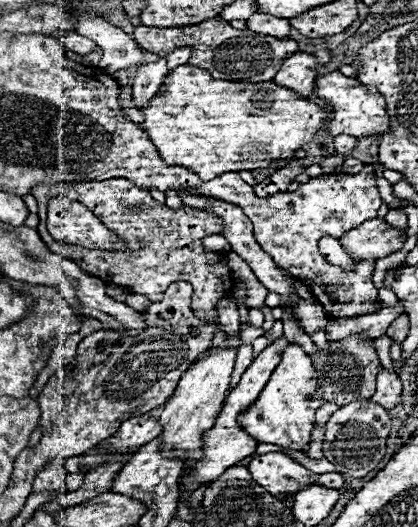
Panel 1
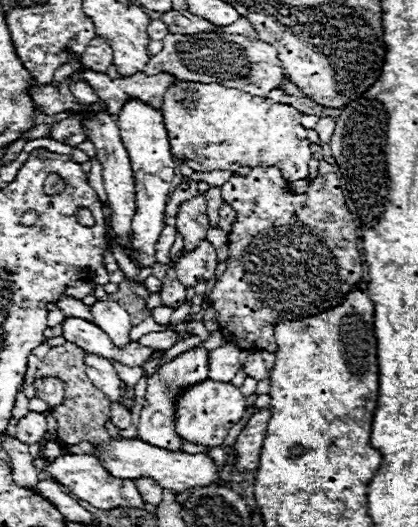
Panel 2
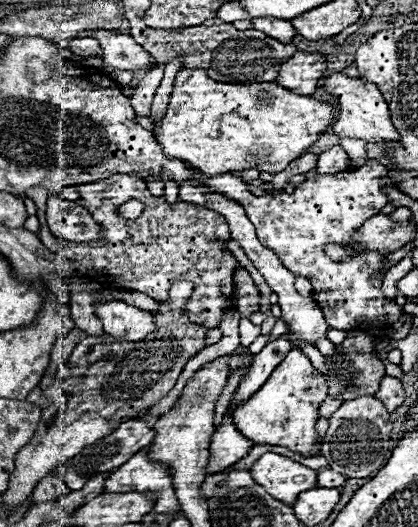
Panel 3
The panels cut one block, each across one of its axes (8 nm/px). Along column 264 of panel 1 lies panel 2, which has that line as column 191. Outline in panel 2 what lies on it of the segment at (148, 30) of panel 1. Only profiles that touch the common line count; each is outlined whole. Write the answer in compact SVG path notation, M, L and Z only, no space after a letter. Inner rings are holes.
M208 32L208 34L168 34L164 42L164 50L150 58L146 66L146 74L168 72L176 80L200 82L200 84L224 84L236 90L248 90L248 94L268 96L270 90L278 88L284 80L280 60L276 58L276 50L260 40L248 40L244 36L226 34L226 32Z

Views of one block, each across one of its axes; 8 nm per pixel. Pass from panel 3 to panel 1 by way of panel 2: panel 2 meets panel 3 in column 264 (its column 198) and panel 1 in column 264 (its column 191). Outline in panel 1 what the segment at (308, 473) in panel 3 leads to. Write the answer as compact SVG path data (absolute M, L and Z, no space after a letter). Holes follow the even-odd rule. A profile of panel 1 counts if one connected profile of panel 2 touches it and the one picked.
M268 452L262 456L254 456L248 464L248 470L262 488L266 488L276 498L286 498L288 494L296 494L302 486L312 484L310 470L302 464L294 462L284 452Z

